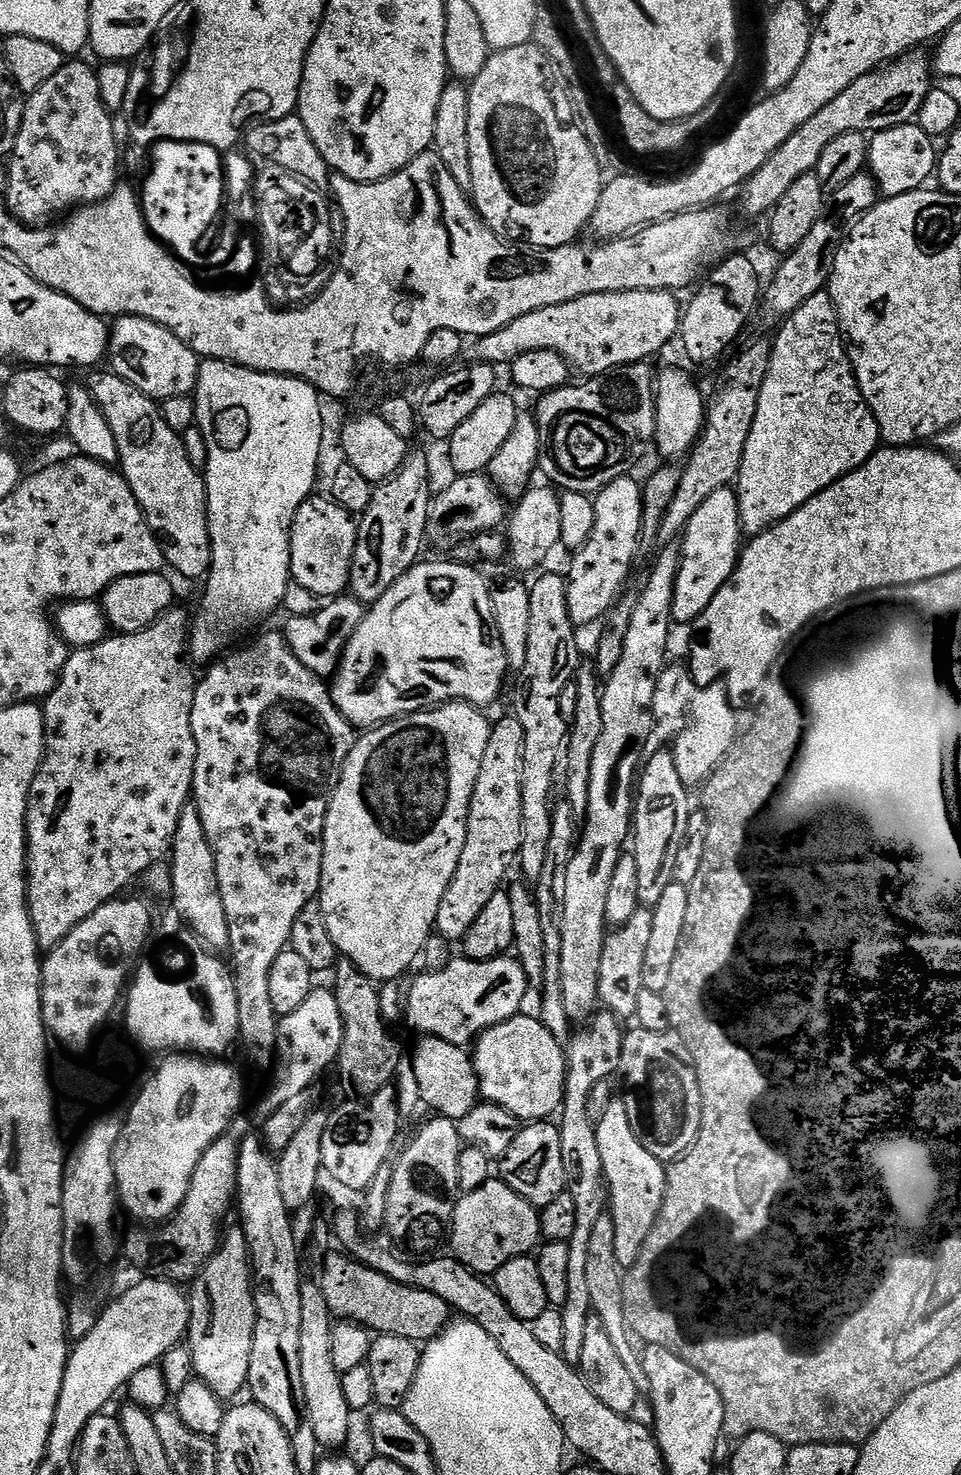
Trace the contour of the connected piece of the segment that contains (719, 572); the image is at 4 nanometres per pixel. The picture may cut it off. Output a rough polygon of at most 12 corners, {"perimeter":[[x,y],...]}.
{"perimeter":[[714,490],[684,527],[672,607],[695,624],[734,574],[740,500]]}

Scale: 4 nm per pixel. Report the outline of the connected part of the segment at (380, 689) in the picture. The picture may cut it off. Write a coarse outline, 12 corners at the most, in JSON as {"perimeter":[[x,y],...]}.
{"perimeter":[[418,562],[331,677],[357,730],[494,703],[489,581]]}

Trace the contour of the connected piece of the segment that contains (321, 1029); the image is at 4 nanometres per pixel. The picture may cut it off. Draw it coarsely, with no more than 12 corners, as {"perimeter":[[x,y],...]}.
{"perimeter":[[313,987],[280,1017],[276,1077],[256,1104],[267,1122],[335,1065],[338,998]]}

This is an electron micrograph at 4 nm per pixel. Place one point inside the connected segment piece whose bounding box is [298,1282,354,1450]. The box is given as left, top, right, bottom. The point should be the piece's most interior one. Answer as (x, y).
(331, 1419)

